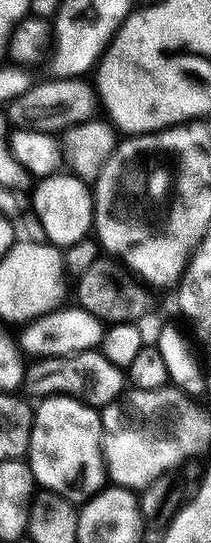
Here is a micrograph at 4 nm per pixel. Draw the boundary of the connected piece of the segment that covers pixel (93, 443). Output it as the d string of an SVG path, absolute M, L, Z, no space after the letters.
M51 395L35 402L26 460L41 490L83 503L106 485L104 449L100 446L100 414L77 397Z

